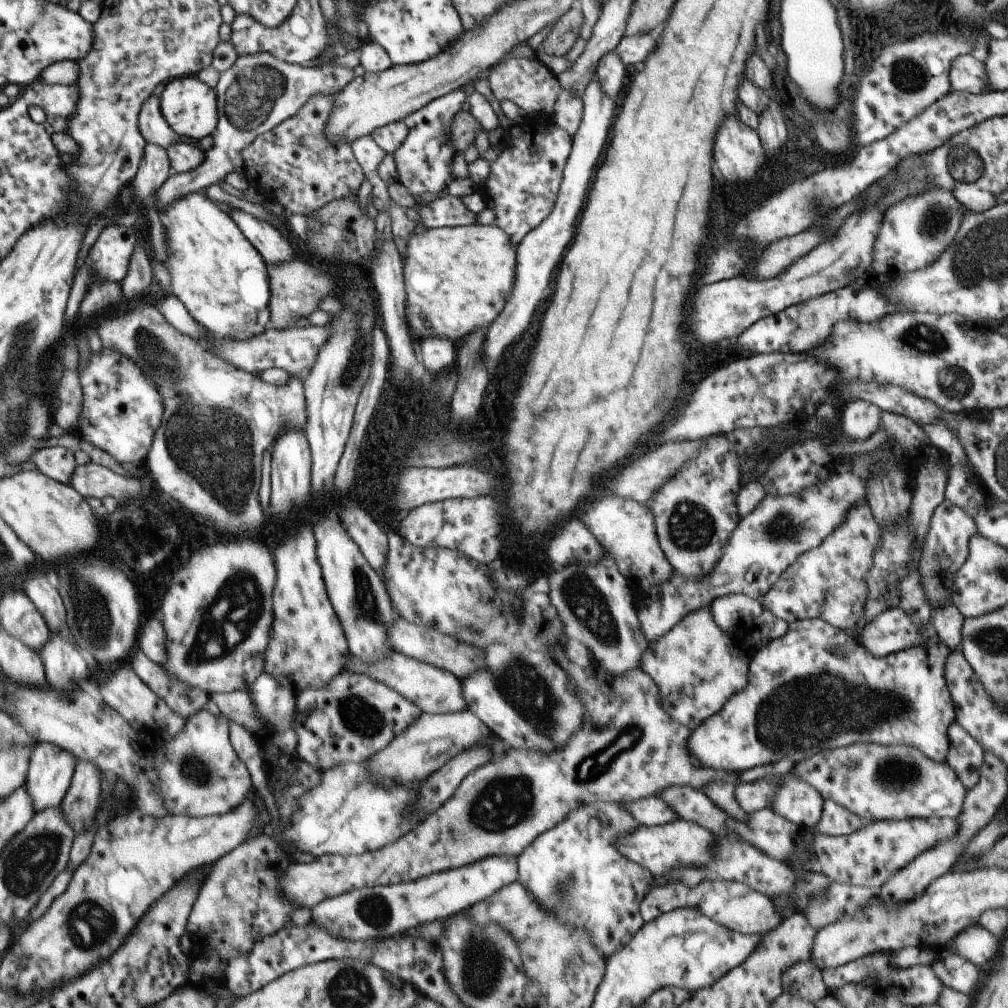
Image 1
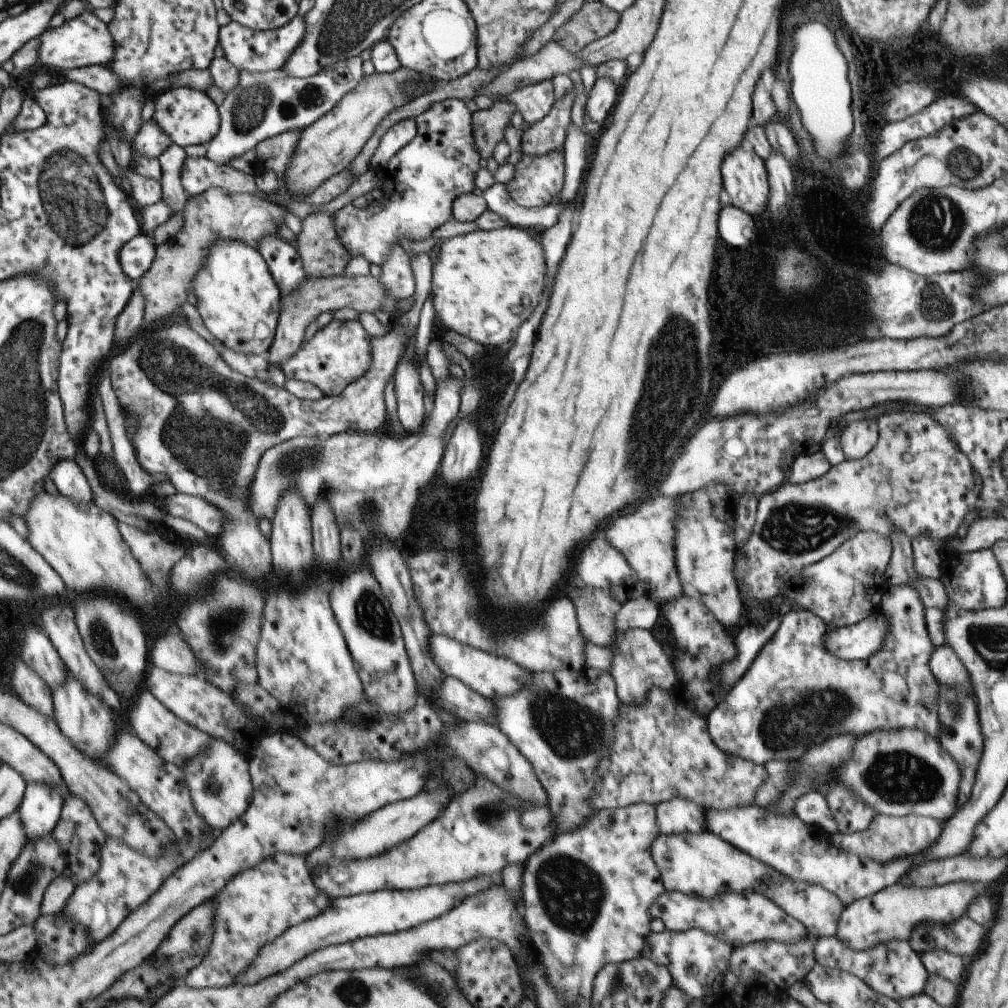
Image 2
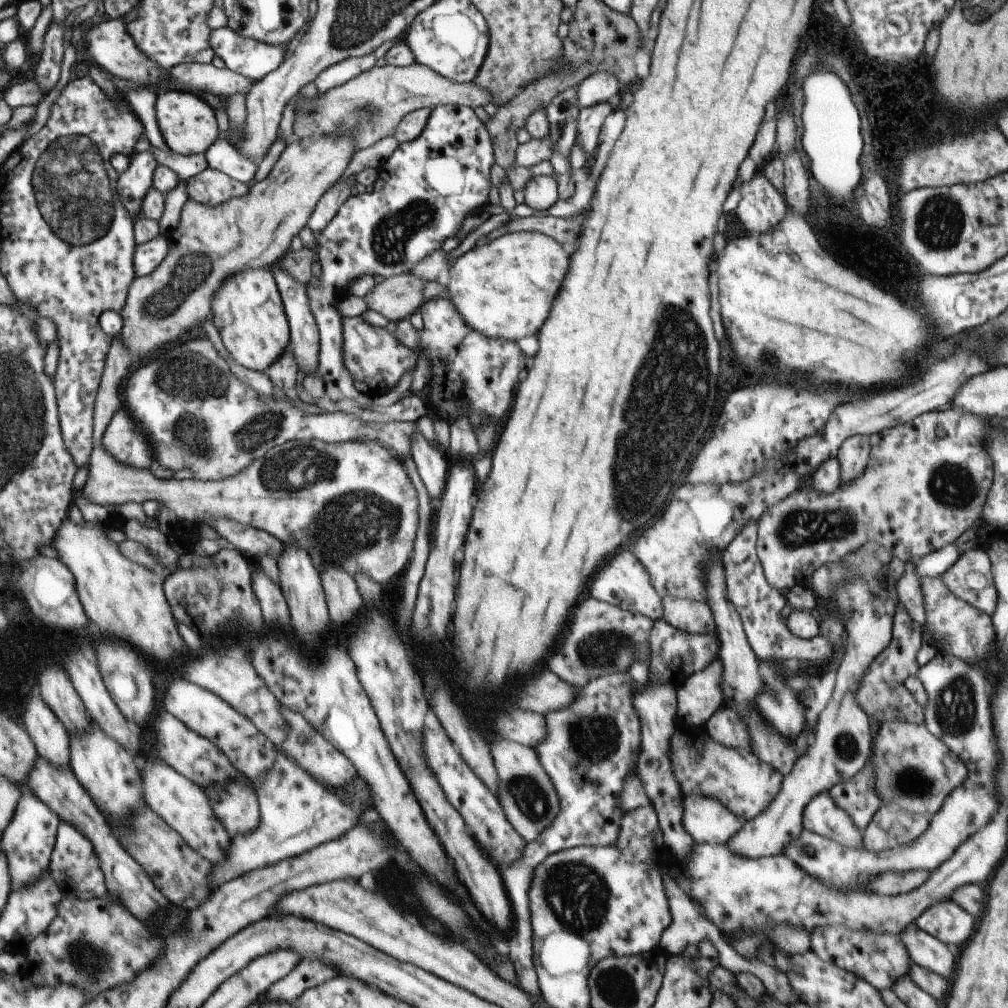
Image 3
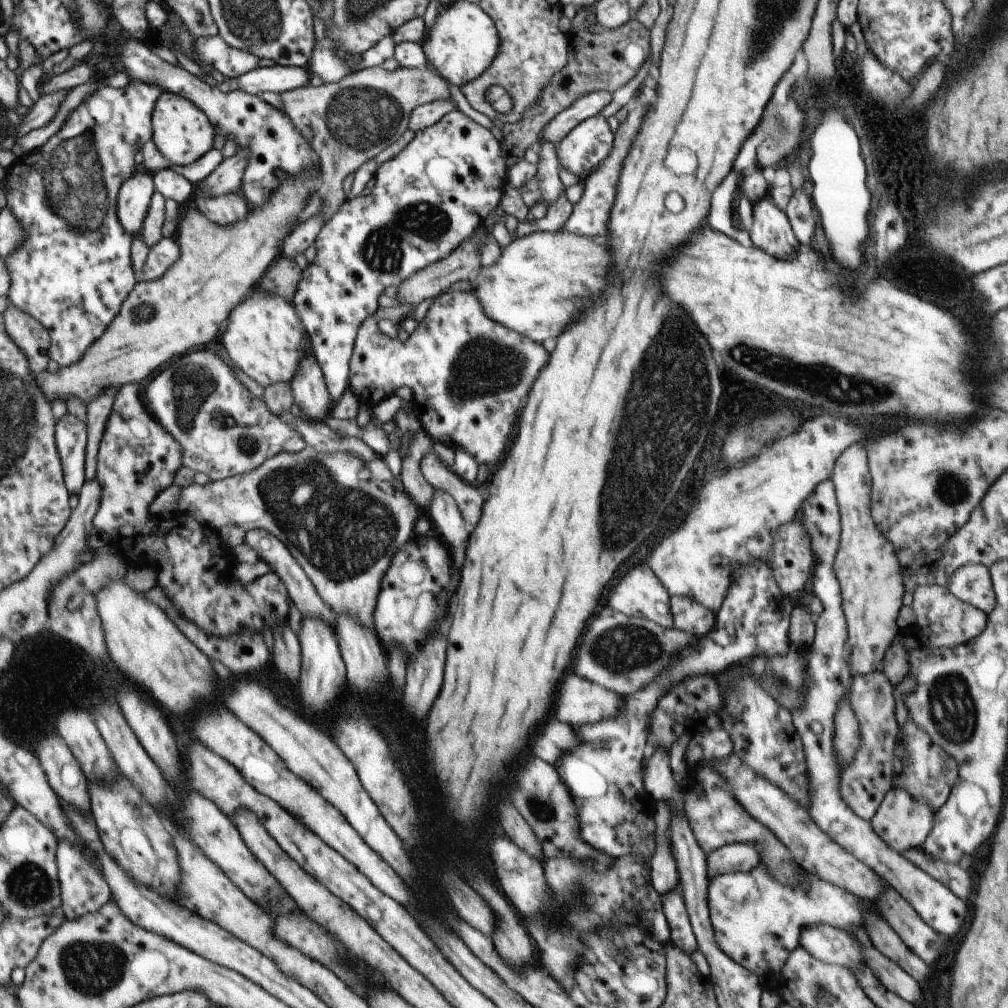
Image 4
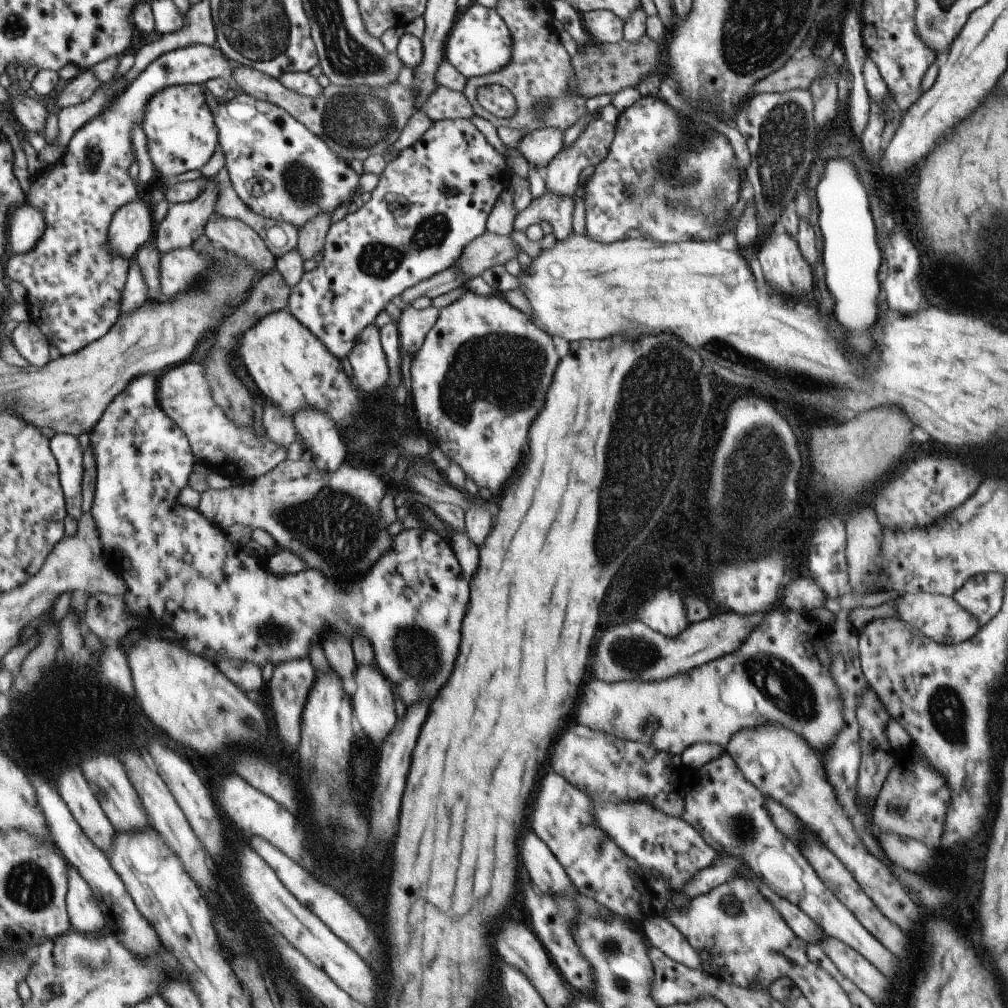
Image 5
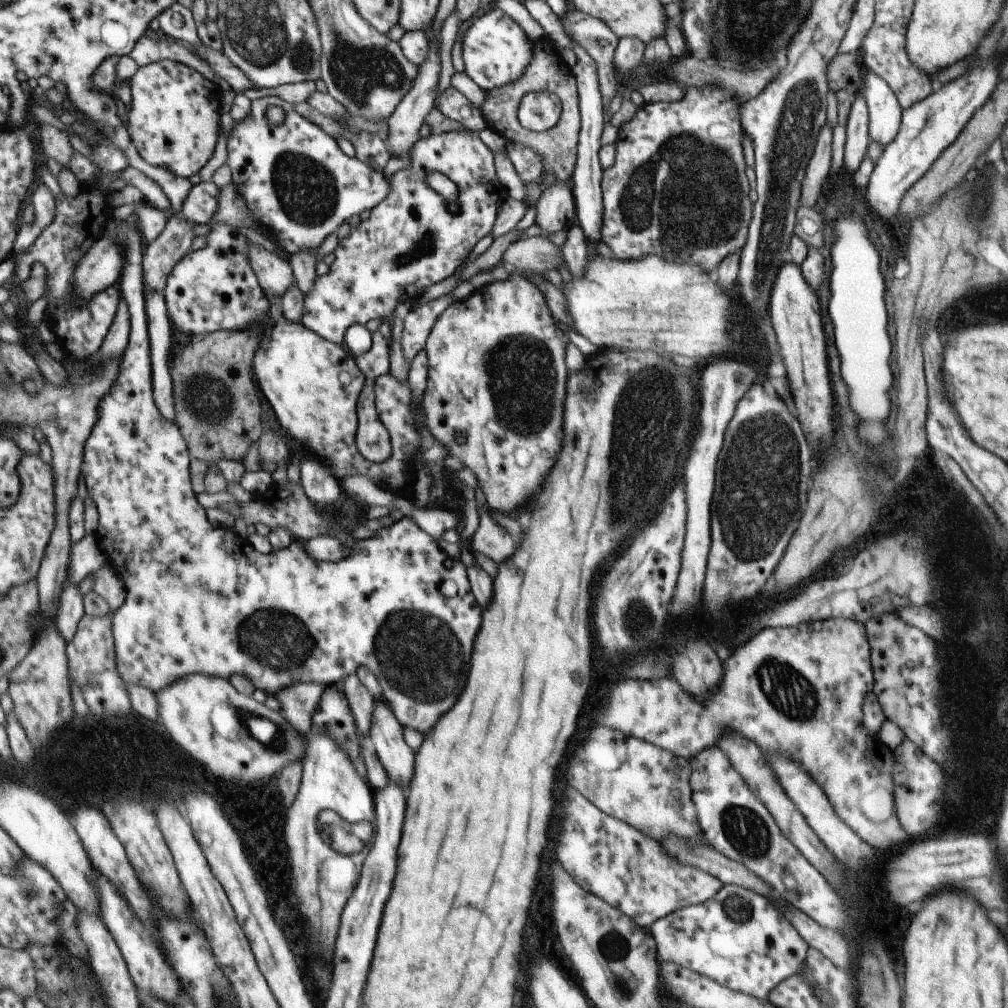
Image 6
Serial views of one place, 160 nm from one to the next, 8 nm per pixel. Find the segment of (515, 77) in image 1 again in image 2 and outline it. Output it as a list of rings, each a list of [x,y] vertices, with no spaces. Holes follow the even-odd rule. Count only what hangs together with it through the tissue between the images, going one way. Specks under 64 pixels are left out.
[[[545,80],[521,87],[497,101],[509,101],[519,111],[525,126],[531,126],[543,120],[555,102],[552,81]]]

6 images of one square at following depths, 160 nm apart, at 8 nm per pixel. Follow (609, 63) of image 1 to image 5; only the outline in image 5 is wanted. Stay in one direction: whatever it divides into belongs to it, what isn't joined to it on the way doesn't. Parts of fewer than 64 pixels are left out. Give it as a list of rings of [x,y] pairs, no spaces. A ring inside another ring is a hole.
[[[600,118],[587,123],[578,134],[573,146],[567,148],[567,150],[560,150],[544,168],[544,186],[546,190],[558,197],[574,198],[577,194],[581,193],[582,187],[580,186],[579,174],[581,174],[583,168],[596,165],[605,158],[613,135],[614,126],[604,122]]]

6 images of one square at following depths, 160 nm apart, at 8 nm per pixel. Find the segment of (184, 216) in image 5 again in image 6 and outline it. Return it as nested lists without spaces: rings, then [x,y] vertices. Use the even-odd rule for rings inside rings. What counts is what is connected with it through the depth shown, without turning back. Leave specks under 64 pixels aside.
[[[180,212],[176,213],[153,242],[143,244],[142,283],[145,289],[162,292],[175,263],[190,250],[195,237],[190,225]]]

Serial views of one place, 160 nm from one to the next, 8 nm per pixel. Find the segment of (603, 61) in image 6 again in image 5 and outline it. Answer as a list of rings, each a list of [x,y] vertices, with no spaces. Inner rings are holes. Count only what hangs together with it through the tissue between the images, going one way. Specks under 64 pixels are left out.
[[[589,11],[582,14],[580,21],[597,43],[616,43],[622,39],[623,23],[611,11]]]

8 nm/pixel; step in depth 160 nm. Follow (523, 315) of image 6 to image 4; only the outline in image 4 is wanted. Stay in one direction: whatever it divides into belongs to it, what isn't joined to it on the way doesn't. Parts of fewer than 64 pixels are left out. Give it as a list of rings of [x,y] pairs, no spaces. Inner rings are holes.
[[[447,290],[434,298],[425,316],[403,343],[381,334],[374,316],[361,322],[348,364],[348,386],[359,402],[369,407],[381,402],[399,386],[411,388],[411,402],[419,416],[418,423],[433,442],[440,442],[453,450],[462,447],[478,465],[491,466],[505,450],[505,442],[509,440],[517,414],[521,412],[521,400],[527,396],[545,362],[547,352],[541,344],[535,344],[489,318],[473,292]]]

